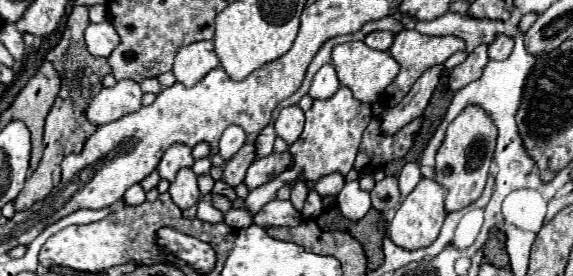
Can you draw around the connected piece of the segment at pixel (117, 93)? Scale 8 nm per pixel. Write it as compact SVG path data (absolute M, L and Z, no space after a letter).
M124 79L114 87L104 87L88 105L86 117L94 125L104 125L116 121L128 113L134 113L142 107L142 89L136 81Z

